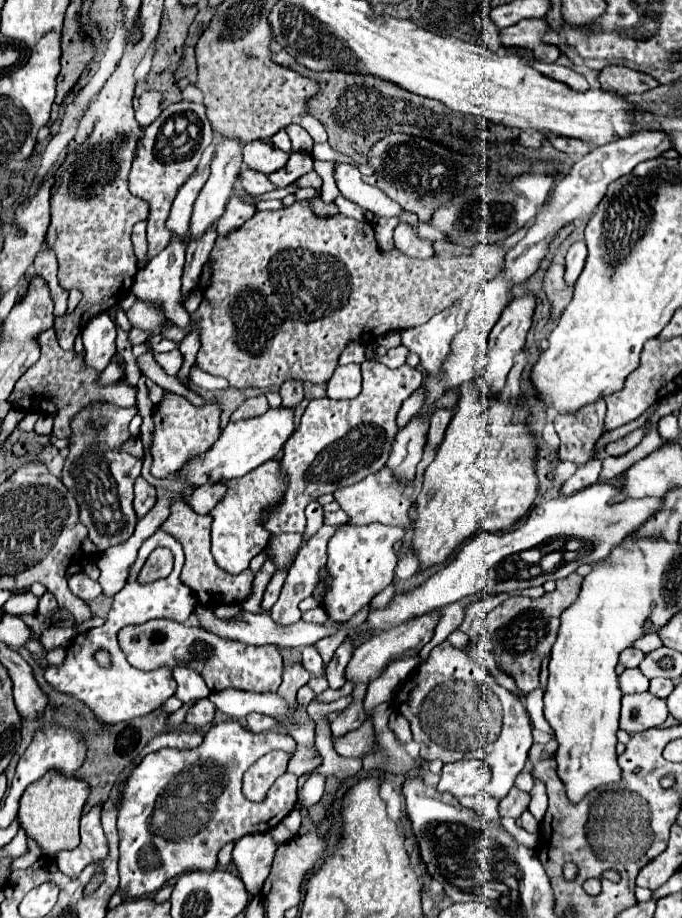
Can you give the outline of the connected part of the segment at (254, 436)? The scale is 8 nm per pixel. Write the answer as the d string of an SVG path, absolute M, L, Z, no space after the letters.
M269 408L265 414L249 418L249 420L239 420L235 424L227 424L217 438L217 442L205 450L199 456L193 456L181 466L181 470L175 474L177 480L183 480L187 484L203 486L205 482L221 482L221 480L231 480L231 478L241 478L243 474L255 470L257 466L265 464L271 460L275 454L281 452L285 440L291 436L295 424L293 424L293 410L289 408Z

